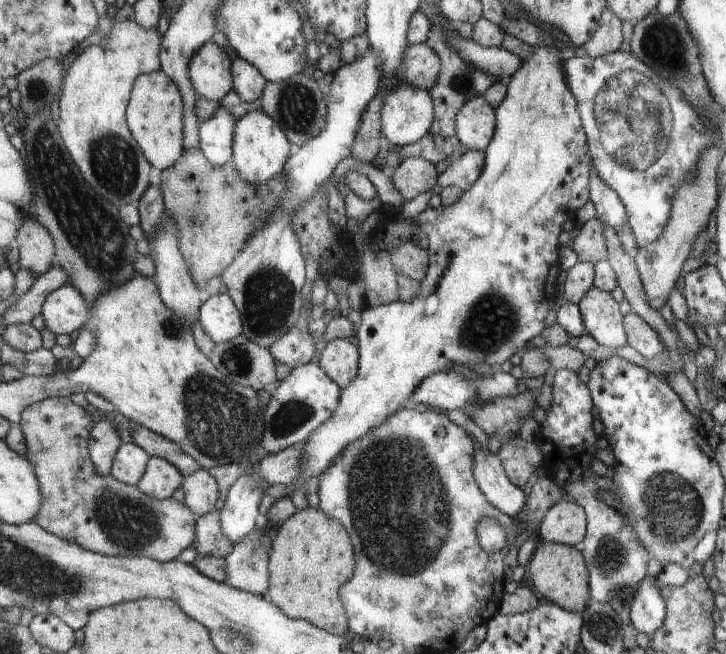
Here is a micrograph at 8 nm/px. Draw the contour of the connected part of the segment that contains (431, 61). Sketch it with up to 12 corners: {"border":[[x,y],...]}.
{"border":[[426,43],[409,45],[398,79],[429,91],[443,63]]}

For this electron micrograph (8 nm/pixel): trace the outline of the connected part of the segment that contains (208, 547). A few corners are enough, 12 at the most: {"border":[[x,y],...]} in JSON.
{"border":[[220,511],[198,517],[194,546],[225,559],[233,544],[220,530]]}

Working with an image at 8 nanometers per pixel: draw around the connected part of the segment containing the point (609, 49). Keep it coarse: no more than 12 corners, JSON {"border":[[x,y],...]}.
{"border":[[606,8],[592,40],[580,47],[590,58],[620,50],[622,20]]}

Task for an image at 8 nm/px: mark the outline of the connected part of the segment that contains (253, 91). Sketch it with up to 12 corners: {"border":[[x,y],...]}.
{"border":[[246,59],[233,62],[234,90],[244,102],[260,98],[264,76]]}

